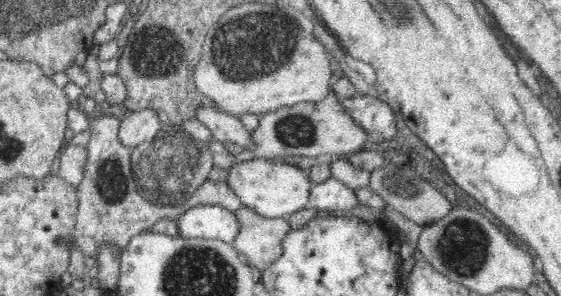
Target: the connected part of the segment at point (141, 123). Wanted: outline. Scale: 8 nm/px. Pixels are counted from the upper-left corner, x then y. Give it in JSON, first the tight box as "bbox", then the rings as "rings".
{"bbox":[118,109,160,148],"rings":[[[151,109],[128,112],[119,124],[118,139],[122,145],[130,148],[151,141],[160,129],[160,120]]]}

